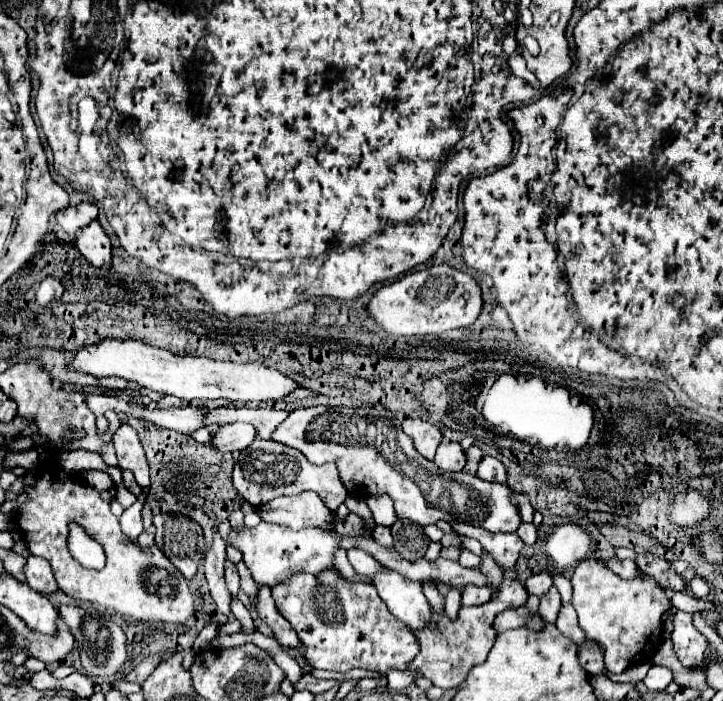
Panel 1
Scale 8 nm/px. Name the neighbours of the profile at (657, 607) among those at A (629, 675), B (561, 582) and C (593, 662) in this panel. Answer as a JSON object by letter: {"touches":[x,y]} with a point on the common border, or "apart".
{"A":{"touches":[625,669]},"B":{"touches":[571,590]},"C":{"touches":[603,651]}}

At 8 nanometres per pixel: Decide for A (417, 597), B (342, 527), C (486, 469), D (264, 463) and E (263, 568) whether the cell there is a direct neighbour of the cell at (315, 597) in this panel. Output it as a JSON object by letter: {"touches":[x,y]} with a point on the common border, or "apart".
{"A":{"touches":[389,610]},"B":"apart","C":"apart","D":"apart","E":{"touches":[303,573]}}

